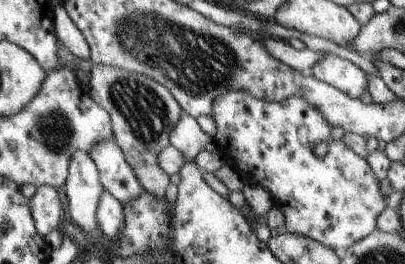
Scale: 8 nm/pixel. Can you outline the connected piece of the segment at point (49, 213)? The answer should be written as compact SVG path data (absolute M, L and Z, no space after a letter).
M38 186L33 197L30 197L30 214L35 229L44 237L56 229L62 221L63 209L57 190L51 186Z

